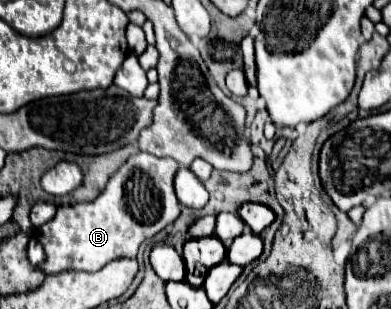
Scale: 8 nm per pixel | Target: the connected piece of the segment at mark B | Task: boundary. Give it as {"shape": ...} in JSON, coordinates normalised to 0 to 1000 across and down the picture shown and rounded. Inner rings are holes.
{"shape":[[[358,489],[286,566],[251,644],[148,670],[143,702],[97,735],[97,780],[118,812],[118,851],[102,871],[118,890],[169,871],[235,883],[292,838],[348,832],[368,773],[394,767],[460,696],[460,657],[440,605],[450,553],[455,528],[445,515],[404,515]]]}

